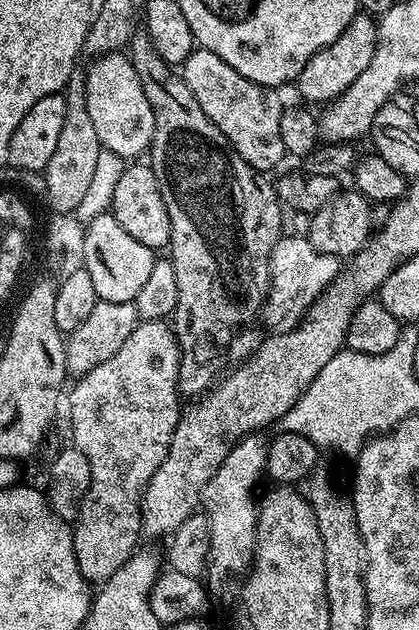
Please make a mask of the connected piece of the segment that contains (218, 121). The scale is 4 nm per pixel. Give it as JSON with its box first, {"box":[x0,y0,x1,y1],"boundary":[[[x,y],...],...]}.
{"box":[182,48,286,171],"boundary":[[[193,48],[192,54],[184,60],[182,76],[186,87],[194,91],[194,99],[206,111],[210,123],[226,135],[226,139],[246,159],[246,163],[256,171],[268,171],[286,157],[282,143],[282,111],[285,106],[275,88],[259,85],[246,75],[238,75],[230,63],[226,63],[214,51]]]}

